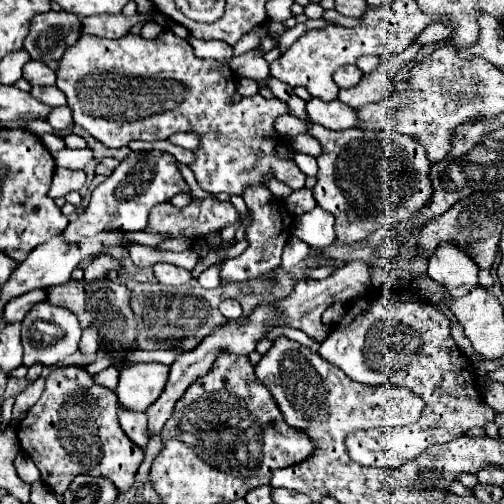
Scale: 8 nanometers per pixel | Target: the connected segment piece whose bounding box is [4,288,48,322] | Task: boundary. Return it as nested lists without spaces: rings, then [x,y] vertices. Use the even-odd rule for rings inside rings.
[[[42,288],[40,292],[26,292],[24,296],[18,296],[14,300],[10,300],[4,308],[4,320],[6,322],[16,322],[16,320],[24,320],[24,316],[28,314],[28,310],[32,308],[32,304],[38,302],[46,302],[46,290]]]

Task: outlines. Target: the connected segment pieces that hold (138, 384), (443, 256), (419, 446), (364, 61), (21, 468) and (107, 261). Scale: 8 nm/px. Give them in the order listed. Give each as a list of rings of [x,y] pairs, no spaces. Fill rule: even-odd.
[[[132,364],[120,372],[120,382],[116,388],[118,404],[132,412],[146,412],[152,402],[156,402],[168,380],[168,366],[152,364]]]
[[[440,244],[434,256],[428,260],[428,276],[442,284],[450,296],[466,296],[478,284],[478,266],[454,244]]]
[[[402,290],[402,294],[396,294],[398,300],[392,302],[392,298],[356,298],[352,308],[346,312],[346,316],[332,328],[328,338],[320,344],[318,354],[332,362],[336,368],[344,370],[344,374],[360,384],[370,386],[402,386],[424,398],[424,414],[416,424],[398,428],[394,432],[392,442],[392,428],[374,428],[374,430],[360,430],[346,438],[348,454],[354,462],[362,466],[376,466],[376,468],[398,468],[406,460],[416,458],[426,450],[426,446],[432,444],[444,444],[458,436],[462,436],[466,430],[474,426],[484,426],[488,422],[494,422],[496,414],[494,410],[480,398],[474,380],[470,378],[468,366],[470,362],[460,354],[456,342],[450,336],[450,320],[444,316],[437,307],[422,302],[418,294],[412,294],[408,290]]]
[[[362,56],[362,58],[356,62],[356,66],[358,66],[364,74],[372,72],[378,64],[380,64],[380,56]]]
[[[18,452],[18,456],[14,458],[14,466],[16,466],[18,476],[28,484],[34,484],[34,482],[41,479],[38,468],[34,466],[34,462],[24,452]]]
[[[96,256],[96,258],[84,268],[84,280],[86,280],[86,282],[102,280],[106,272],[118,270],[118,268],[120,268],[120,262],[114,260],[112,256]]]

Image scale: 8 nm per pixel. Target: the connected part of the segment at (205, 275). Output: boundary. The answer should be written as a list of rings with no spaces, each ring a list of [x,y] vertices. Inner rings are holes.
[[[216,263],[206,271],[204,271],[198,278],[198,282],[203,288],[216,288],[221,284],[220,282],[220,263]]]

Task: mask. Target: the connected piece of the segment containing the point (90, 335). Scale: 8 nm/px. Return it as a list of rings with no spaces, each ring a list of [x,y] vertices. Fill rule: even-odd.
[[[94,326],[82,331],[79,348],[86,354],[92,354],[98,350],[98,330]]]

